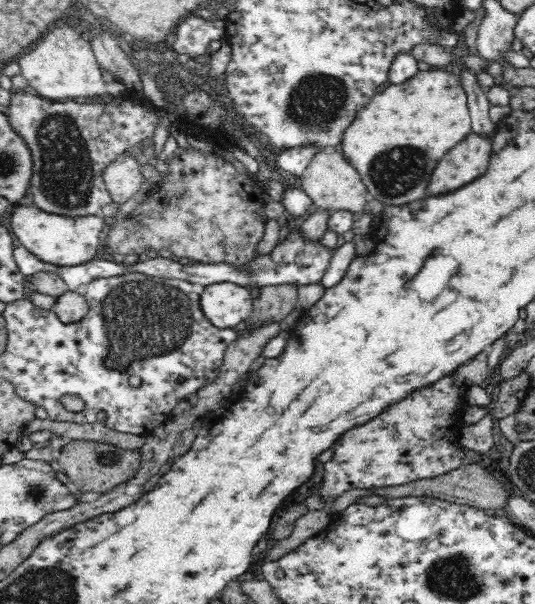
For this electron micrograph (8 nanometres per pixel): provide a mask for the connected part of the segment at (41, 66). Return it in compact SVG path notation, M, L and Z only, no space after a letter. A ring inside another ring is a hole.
M63 21L55 23L51 30L33 44L28 54L21 55L18 64L21 74L29 84L29 90L40 97L54 101L70 100L76 96L86 98L104 94L121 96L126 89L125 86L115 80L104 82L101 66L92 50L91 41L84 40L72 27L72 24Z

